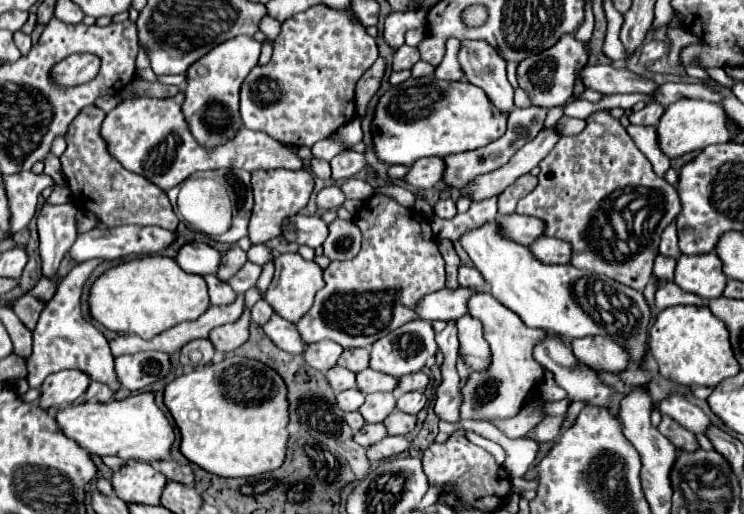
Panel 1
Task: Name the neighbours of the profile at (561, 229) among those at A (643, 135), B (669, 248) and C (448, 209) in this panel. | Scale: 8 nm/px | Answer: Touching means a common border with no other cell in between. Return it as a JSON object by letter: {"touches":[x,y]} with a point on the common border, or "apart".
{"A":{"touches":[643,154]},"B":{"touches":[661,235]},"C":"apart"}

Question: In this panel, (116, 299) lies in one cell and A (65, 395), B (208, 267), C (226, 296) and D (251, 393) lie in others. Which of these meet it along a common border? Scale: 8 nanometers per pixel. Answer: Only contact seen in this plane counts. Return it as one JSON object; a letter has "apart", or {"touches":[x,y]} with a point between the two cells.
{"A":"apart","B":{"touches":[186,270]},"C":{"touches":[207,290]},"D":"apart"}

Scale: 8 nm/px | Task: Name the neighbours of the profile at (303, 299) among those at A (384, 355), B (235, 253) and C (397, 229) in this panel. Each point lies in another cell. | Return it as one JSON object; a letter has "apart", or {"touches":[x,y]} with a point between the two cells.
{"A":"apart","B":"apart","C":{"touches":[314,298]}}

